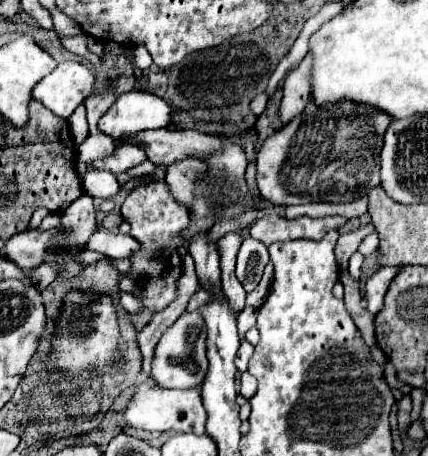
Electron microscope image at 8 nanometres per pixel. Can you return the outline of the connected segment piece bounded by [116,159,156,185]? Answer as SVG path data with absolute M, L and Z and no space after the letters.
M146 159L143 163L128 170L127 172L117 174L116 179L120 185L123 185L124 183L126 183L127 181L133 178L151 174L155 168L156 165L151 163L149 159Z

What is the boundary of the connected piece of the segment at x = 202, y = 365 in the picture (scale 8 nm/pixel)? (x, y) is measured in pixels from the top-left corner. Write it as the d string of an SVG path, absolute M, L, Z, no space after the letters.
M185 311L173 327L161 337L157 349L155 349L155 359L153 359L153 379L157 385L167 387L167 389L191 389L199 387L207 375L207 325L201 317L199 311Z

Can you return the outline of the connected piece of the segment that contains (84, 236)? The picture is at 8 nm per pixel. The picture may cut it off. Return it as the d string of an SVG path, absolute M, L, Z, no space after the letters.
M89 195L79 197L73 205L69 205L69 209L65 209L61 213L61 227L53 227L47 231L23 231L19 235L13 235L7 245L5 245L5 255L23 271L31 271L35 267L39 267L41 263L53 261L55 265L59 265L59 275L63 277L77 277L83 273L83 263L77 261L77 255L81 251L85 251L85 245L89 243L91 235L97 231L99 223L97 223L97 211L93 207L93 199Z

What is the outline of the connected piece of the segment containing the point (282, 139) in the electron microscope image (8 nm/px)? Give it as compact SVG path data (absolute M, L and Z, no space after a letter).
M309 101L301 115L295 115L281 131L273 133L257 155L257 187L263 199L273 205L299 205L311 201L325 203L349 203L365 197L373 187L379 185L379 153L383 147L383 135L391 123L391 115L371 105L355 101L337 101L317 105Z

